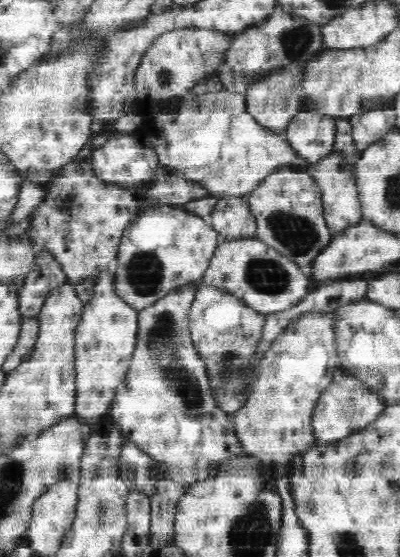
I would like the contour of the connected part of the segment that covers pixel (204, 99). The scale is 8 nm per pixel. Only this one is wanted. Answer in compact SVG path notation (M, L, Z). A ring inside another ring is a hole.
M190 88L181 95L174 95L166 99L168 103L154 111L146 120L146 135L144 141L152 143L152 149L157 153L159 167L166 173L178 177L184 177L188 181L198 182L211 191L212 197L226 195L246 196L254 191L270 171L274 171L284 165L300 166L308 169L311 165L309 159L302 157L291 145L283 133L270 131L254 119L247 111L246 94L240 91L222 90L219 92L193 93ZM178 96L178 101L173 105L170 101Z

